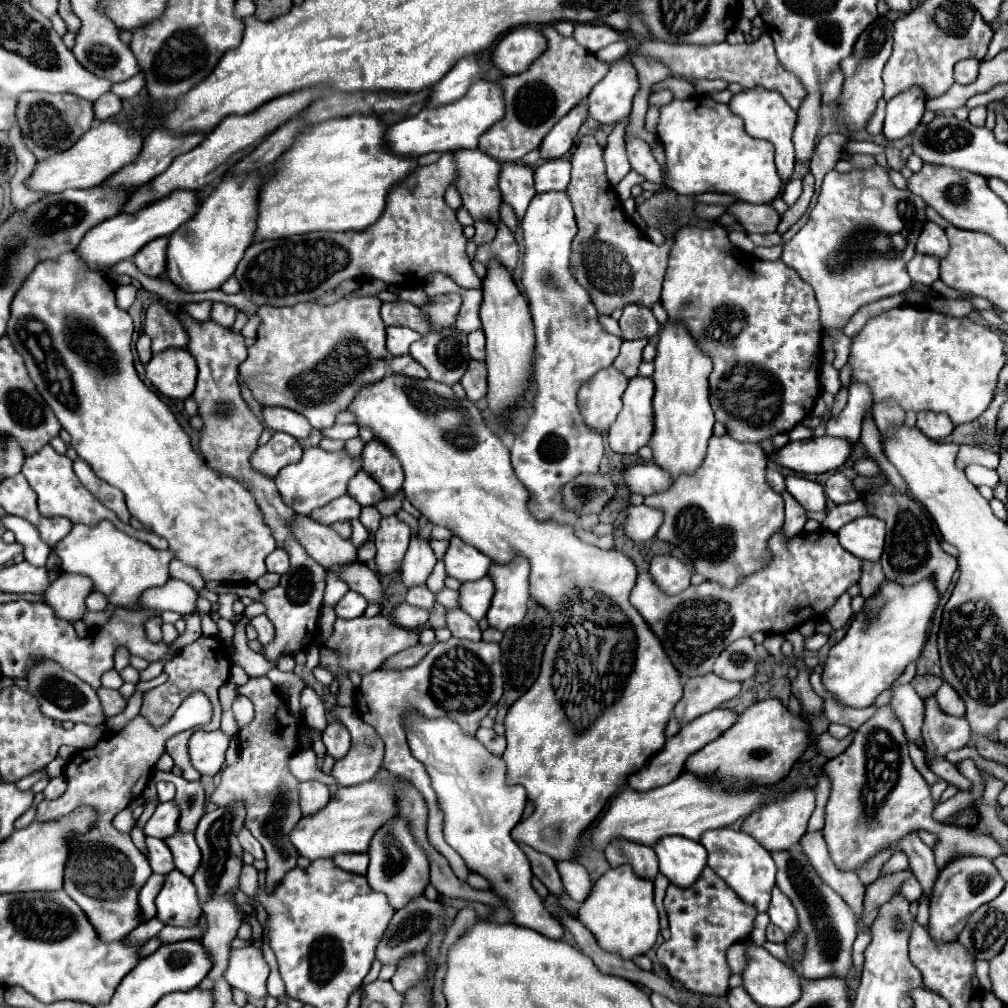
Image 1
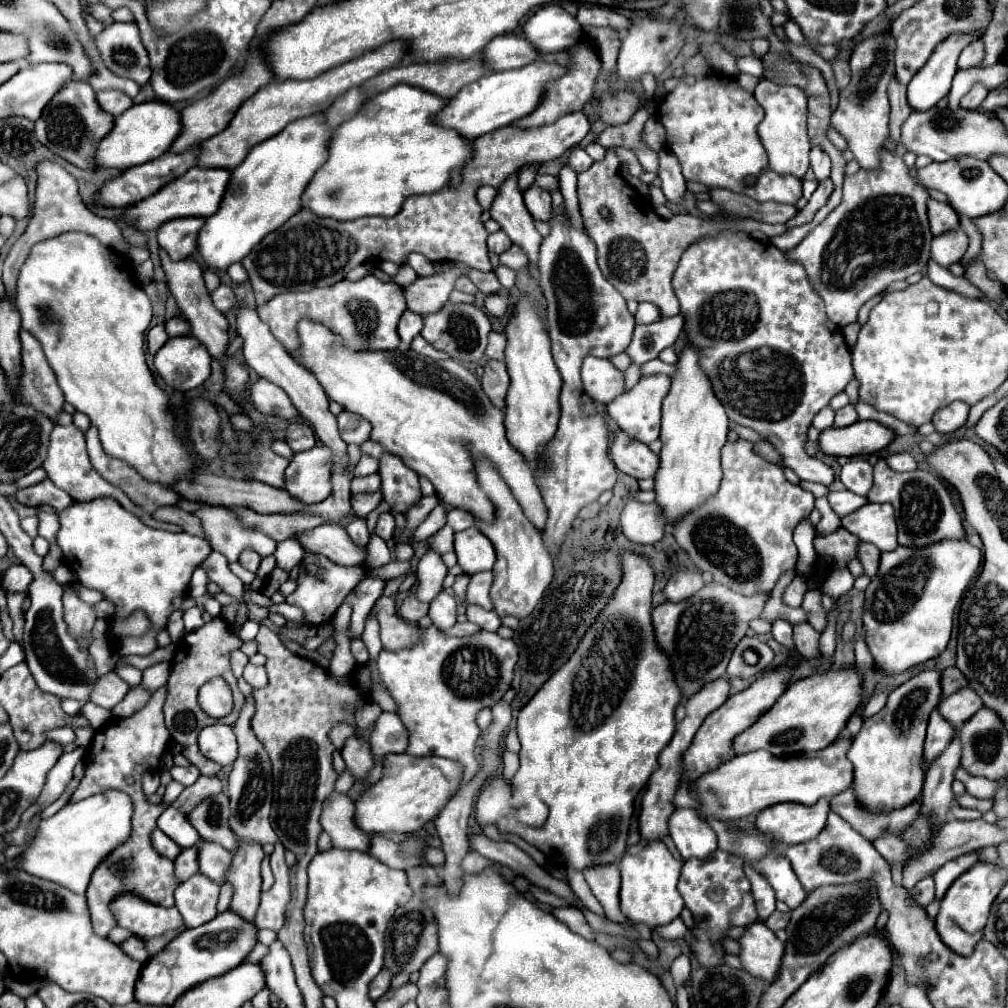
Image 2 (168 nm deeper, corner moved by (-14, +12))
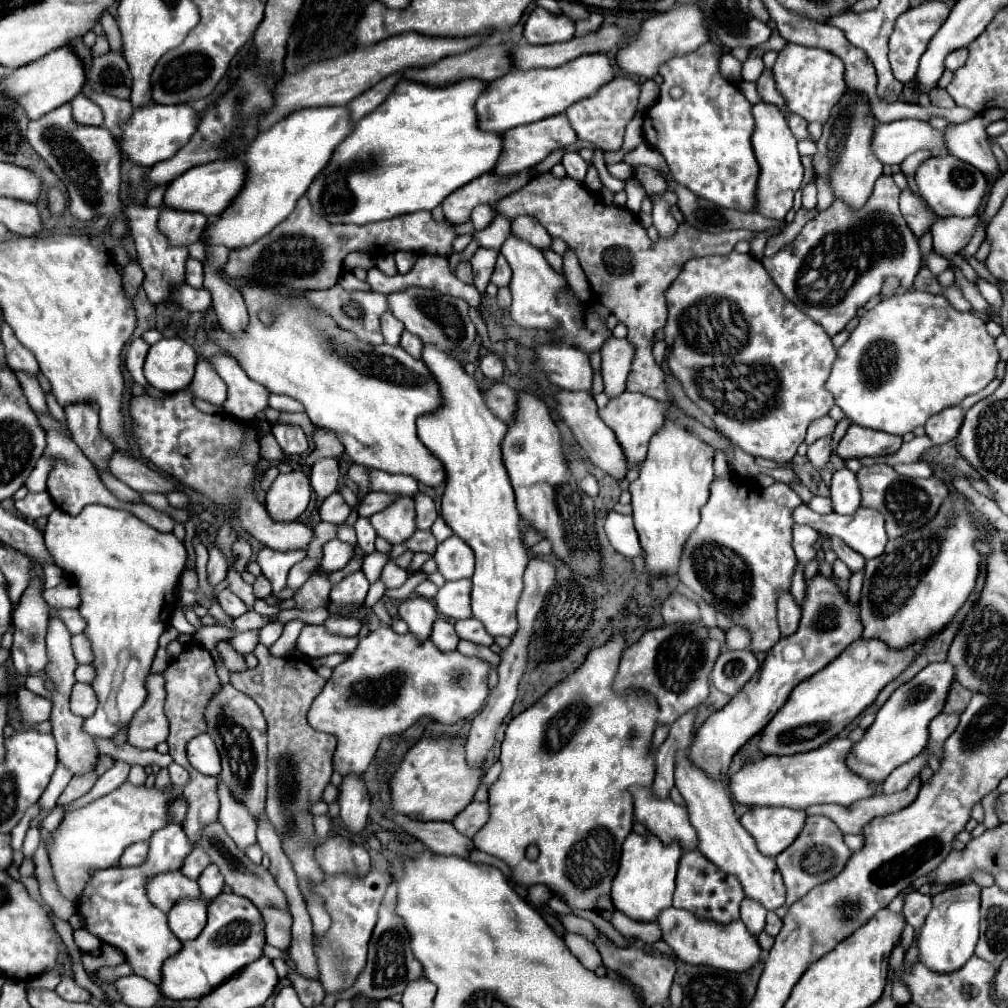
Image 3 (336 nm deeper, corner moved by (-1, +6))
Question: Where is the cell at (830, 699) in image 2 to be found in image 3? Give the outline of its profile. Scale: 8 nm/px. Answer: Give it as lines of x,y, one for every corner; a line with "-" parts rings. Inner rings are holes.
859,639
849,645
833,663
793,689
789,701
765,727
759,749
765,755
795,755
817,749
837,737
867,705
877,699
887,683
911,665
925,645
925,641
917,641
905,649
891,649
881,639

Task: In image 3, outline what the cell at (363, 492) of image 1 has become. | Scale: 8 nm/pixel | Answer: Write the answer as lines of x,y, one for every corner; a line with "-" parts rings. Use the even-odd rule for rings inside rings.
339,493
329,495
319,507
319,517
321,521
327,521
327,523
343,523
349,517
349,513
351,513
351,507
343,501

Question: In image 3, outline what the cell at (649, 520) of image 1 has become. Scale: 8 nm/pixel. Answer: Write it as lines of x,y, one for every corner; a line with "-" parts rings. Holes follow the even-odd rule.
611,511
605,521
605,533
611,541
611,545
625,557
637,557
641,555
641,545
637,531
633,527
631,515
621,515
617,511

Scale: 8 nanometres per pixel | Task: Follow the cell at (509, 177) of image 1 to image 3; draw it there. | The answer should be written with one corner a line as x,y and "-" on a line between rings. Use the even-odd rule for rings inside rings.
517,217
513,223
511,223
511,231
517,239
521,241
527,241
531,243
533,247
545,251
545,249
551,249
551,235
545,231
545,227
537,221
537,219
531,219
531,217

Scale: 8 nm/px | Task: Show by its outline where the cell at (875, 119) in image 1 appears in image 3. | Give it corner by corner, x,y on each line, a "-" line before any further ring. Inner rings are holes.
953,155
931,157
931,159
923,161
919,165
919,169
915,171
915,179
917,179
921,195
925,197
929,207
937,213
937,217
951,217
951,215
971,217
971,215
975,215
981,205
985,185
987,185
985,175
977,167
955,159

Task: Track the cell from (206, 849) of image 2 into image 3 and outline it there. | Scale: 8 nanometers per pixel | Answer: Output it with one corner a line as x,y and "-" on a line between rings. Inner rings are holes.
209,865
209,869
205,869
205,873
199,877
199,887
201,887
201,893
207,901
211,901
213,897
217,897
221,891
223,891
223,877
221,877
221,871
217,869
217,865

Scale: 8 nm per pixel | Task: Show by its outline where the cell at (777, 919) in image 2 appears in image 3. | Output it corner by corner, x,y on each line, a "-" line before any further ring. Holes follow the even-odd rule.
769,911
769,913
767,913
767,925
765,925
765,931
767,931
769,935
775,937
775,935
781,931
781,927
783,927
783,921
777,917
775,911

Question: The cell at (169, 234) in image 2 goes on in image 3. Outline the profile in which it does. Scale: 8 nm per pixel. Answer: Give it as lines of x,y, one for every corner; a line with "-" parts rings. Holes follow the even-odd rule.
163,207
159,215
159,229
175,245
191,245
199,241
199,235
207,223
207,217
197,211
177,211

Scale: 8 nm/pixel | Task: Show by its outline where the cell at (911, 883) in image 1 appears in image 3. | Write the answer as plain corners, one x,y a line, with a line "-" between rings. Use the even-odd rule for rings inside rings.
919,891
907,895
905,907
903,907
903,917
907,919
909,925
913,925
915,929
923,927
929,911
931,911
931,897
929,895
923,895

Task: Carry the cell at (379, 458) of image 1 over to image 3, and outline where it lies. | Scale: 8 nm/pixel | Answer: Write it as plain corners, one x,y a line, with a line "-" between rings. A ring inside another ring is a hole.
401,497
387,509
369,517
377,537
387,539
391,545
405,543
415,533
415,503
411,497

